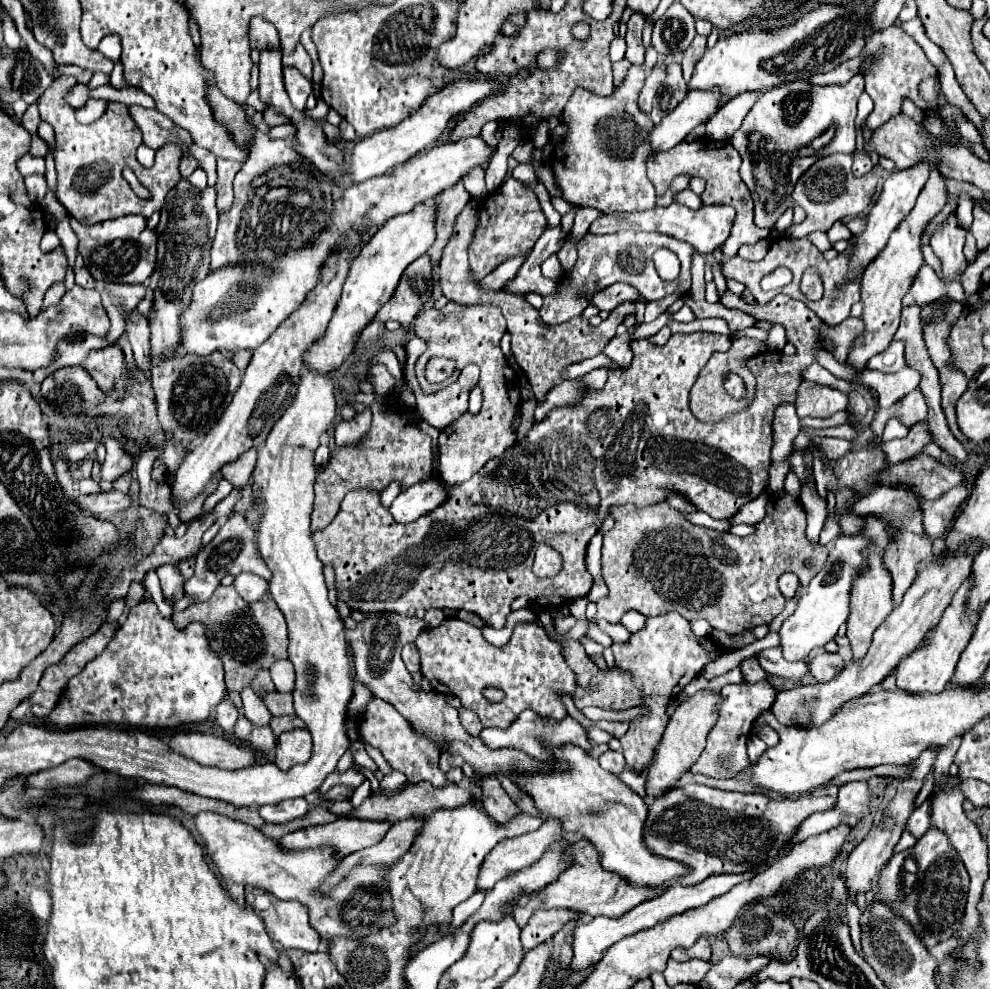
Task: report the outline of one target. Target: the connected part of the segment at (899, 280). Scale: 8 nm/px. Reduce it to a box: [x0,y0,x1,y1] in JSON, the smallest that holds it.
[848,164,948,370]

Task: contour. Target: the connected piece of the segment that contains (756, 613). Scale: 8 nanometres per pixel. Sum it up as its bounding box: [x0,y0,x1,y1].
[588,492,828,634]

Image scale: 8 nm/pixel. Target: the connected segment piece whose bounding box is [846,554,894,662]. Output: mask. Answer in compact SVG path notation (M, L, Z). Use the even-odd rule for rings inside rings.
M868 554L868 564L870 564L868 574L860 576L860 580L856 580L856 584L852 586L852 612L848 618L848 632L846 632L850 646L852 646L852 658L856 662L862 660L862 656L866 656L866 652L872 644L872 634L888 618L888 614L894 608L892 578L888 576L888 572L884 572L882 554Z

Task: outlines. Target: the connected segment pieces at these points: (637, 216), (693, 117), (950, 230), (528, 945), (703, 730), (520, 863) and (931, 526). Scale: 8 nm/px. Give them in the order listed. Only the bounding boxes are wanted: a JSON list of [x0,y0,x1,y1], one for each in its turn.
[[590,204,736,254],[650,88,722,152],[930,216,968,282],[522,910,584,952],[646,692,720,798],[478,818,564,890],[924,486,968,540]]

